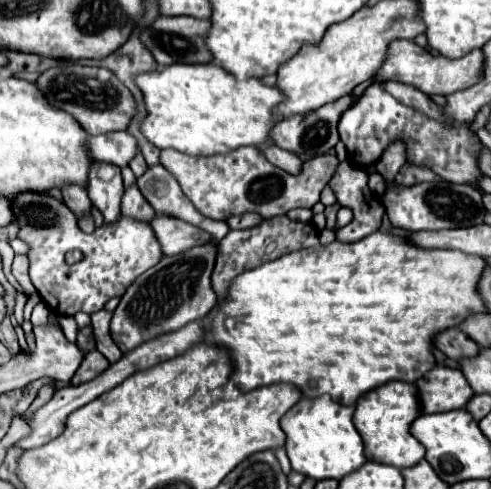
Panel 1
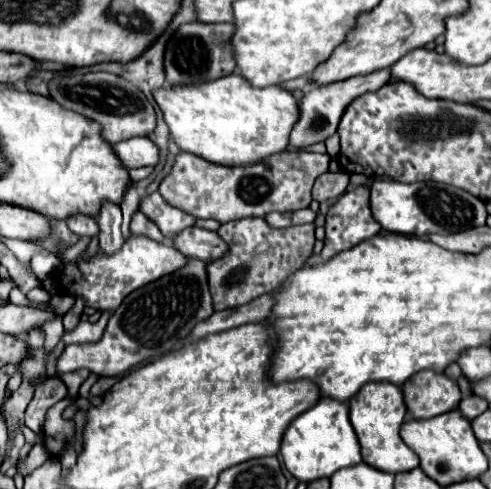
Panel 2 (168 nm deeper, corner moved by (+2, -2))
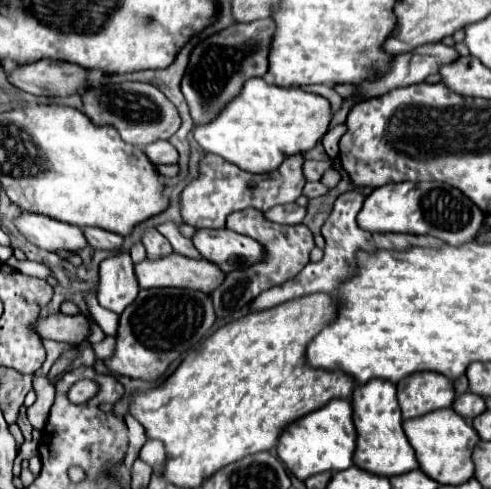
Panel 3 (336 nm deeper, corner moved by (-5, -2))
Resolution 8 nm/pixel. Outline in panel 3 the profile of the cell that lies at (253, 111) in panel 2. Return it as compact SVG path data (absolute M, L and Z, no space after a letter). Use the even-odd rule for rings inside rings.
M253 77L217 119L205 127L197 127L193 133L207 153L221 155L245 171L269 173L279 167L285 157L313 149L327 133L331 117L331 105L325 97L295 87L269 85L261 77Z

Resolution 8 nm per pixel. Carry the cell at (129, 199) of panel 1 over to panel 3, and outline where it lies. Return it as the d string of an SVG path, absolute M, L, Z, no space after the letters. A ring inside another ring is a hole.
M149 229L143 235L143 245L147 249L147 259L159 259L159 257L167 257L173 253L171 243L157 229Z

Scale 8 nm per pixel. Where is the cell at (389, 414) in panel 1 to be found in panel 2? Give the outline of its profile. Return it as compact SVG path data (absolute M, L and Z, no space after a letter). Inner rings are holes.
M366 383L350 399L348 405L350 405L350 423L358 435L364 463L388 473L412 471L420 465L418 455L400 437L400 427L408 411L404 405L404 395L400 387L392 383Z

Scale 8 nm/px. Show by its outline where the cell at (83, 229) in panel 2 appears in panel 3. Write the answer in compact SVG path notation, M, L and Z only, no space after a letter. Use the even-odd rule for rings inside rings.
M87 227L87 229L83 229L83 233L85 233L89 245L95 247L95 249L117 251L123 245L123 237L115 235L111 231L103 231L103 229L97 229L97 227Z

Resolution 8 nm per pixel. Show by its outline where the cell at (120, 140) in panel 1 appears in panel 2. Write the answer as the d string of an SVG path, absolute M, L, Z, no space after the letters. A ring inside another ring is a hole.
M132 137L112 145L112 149L126 169L146 167L146 165L154 167L158 163L156 145L148 137Z

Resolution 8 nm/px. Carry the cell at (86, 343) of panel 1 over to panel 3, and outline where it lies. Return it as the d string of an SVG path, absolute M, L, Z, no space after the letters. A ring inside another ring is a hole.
M119 253L115 257L105 259L101 263L99 275L101 275L97 291L99 305L121 315L123 309L129 303L133 303L139 293L139 283L129 253Z

